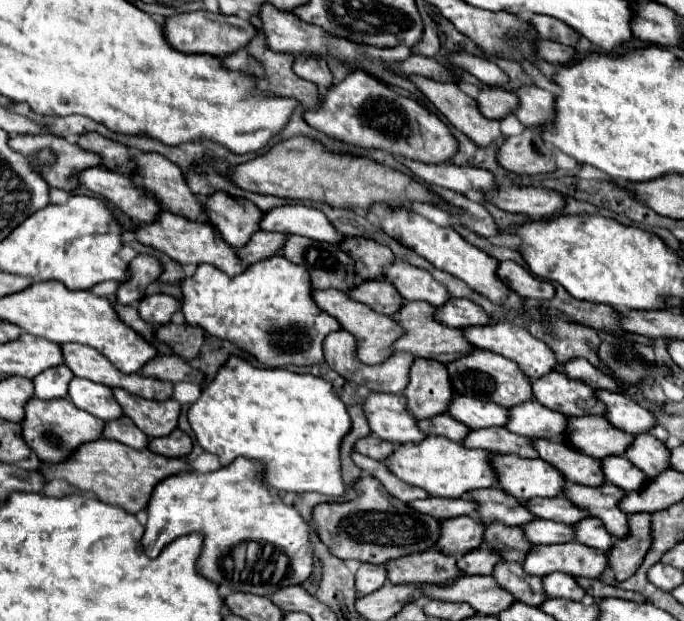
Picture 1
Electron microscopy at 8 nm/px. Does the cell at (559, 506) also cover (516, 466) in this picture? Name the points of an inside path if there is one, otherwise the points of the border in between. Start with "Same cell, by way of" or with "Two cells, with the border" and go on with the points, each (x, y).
Two cells, with the border (524, 502), (534, 499), (535, 497), (547, 498), (560, 497), (561, 495), (563, 495)

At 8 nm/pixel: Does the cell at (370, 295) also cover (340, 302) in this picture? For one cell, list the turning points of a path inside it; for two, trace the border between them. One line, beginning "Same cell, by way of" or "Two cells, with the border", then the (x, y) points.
Two cells, with the border (348, 293), (355, 301), (368, 305), (373, 311), (394, 317)

